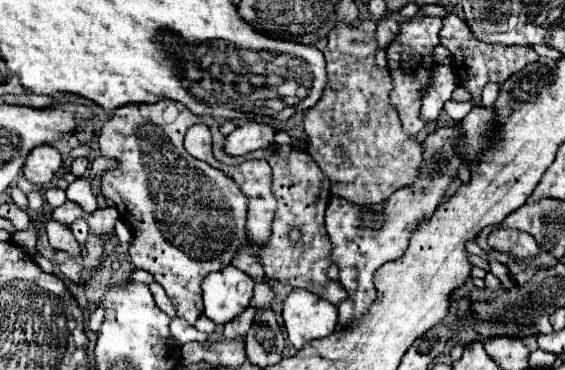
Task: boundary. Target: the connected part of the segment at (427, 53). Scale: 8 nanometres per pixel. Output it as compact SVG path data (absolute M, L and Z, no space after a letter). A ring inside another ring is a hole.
M414 16L408 22L402 22L402 30L396 40L386 48L388 54L388 68L392 76L392 92L390 100L396 106L402 121L402 128L408 136L416 136L424 124L418 118L418 86L426 82L426 70L434 64L432 50L438 46L438 32L442 28L442 20L438 16Z

